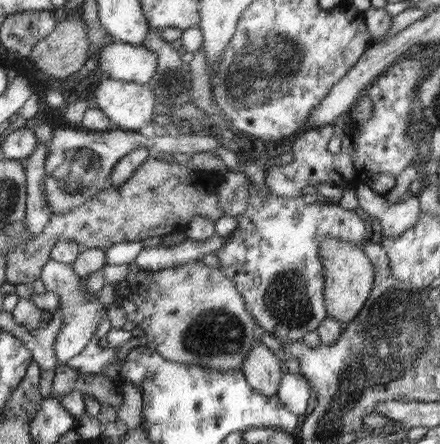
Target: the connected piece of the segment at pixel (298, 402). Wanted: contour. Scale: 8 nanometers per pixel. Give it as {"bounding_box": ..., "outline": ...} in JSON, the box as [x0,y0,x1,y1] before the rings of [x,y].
{"bounding_box":[276,373,311,416],"outline":[[[284,373],[281,376],[280,389],[276,396],[296,416],[303,415],[309,409],[309,397],[311,397],[309,384],[302,375]]]}

